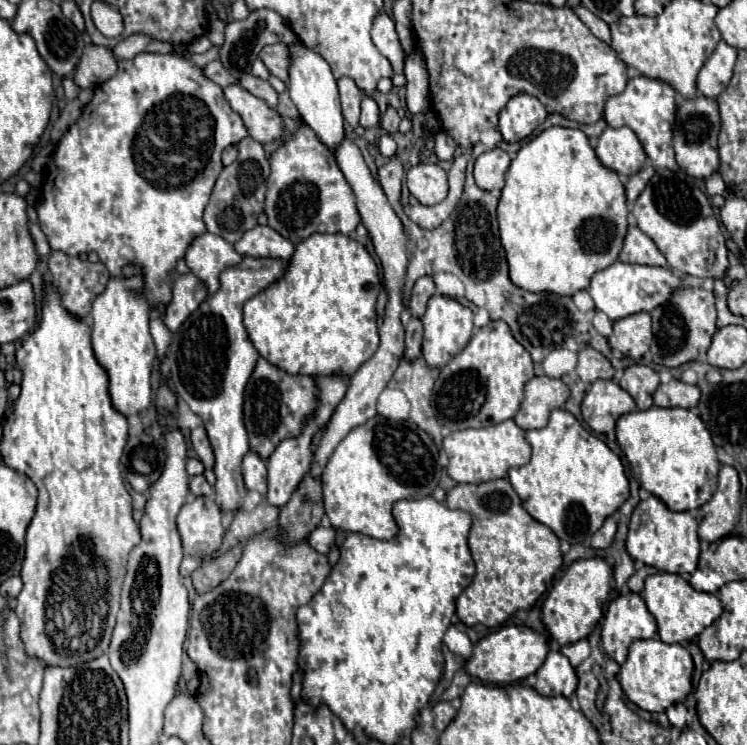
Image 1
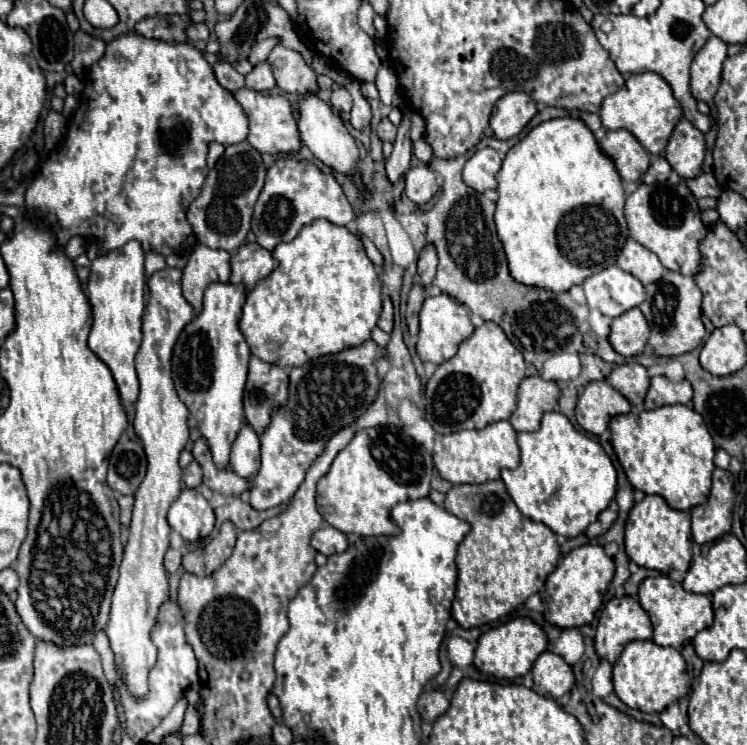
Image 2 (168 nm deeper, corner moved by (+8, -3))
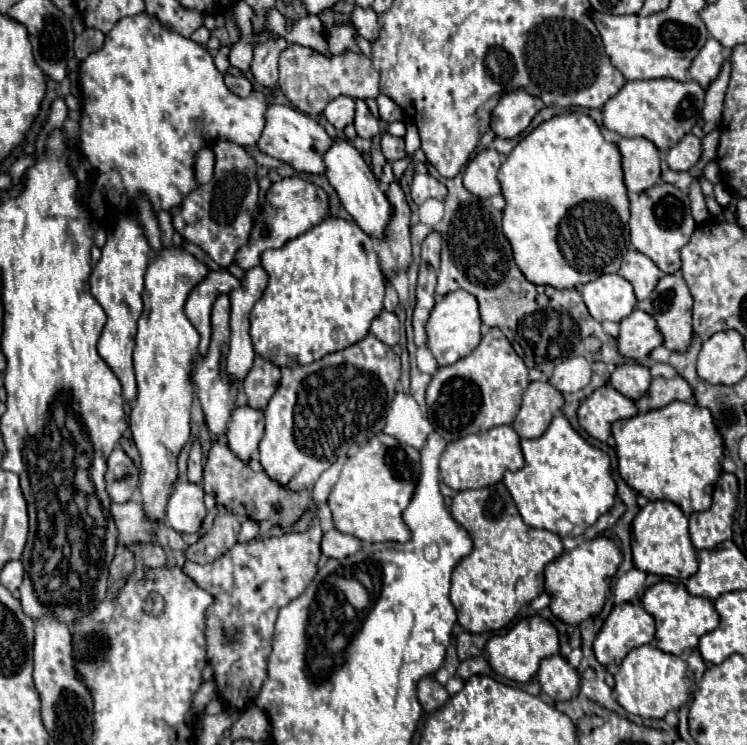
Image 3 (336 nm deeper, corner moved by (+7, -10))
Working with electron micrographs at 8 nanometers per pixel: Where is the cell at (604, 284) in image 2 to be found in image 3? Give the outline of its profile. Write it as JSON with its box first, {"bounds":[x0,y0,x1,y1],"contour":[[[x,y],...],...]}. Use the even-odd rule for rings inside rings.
{"bounds":[582,274,636,322],"contour":[[[604,274],[584,284],[582,298],[592,318],[596,318],[598,322],[620,322],[636,306],[632,286],[618,274]]]}

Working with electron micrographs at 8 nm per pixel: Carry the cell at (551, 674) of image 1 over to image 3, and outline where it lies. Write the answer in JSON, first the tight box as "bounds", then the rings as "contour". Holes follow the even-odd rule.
{"bounds":[538,654,580,702],"contour":[[[554,654],[542,660],[540,670],[538,670],[538,682],[542,690],[556,702],[570,700],[580,690],[578,672],[560,654]]]}

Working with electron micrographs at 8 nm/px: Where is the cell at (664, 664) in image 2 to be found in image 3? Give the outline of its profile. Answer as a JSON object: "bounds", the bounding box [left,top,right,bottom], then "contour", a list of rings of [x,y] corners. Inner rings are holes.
{"bounds":[614,646,690,718],"contour":[[[638,646],[634,648],[620,664],[620,670],[614,676],[616,686],[614,694],[618,704],[640,718],[664,718],[666,712],[678,710],[690,698],[688,688],[688,664],[674,656],[660,652],[656,646]]]}

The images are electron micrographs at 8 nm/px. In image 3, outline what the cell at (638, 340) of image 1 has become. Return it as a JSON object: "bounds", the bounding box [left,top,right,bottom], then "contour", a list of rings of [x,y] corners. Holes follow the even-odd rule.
{"bounds":[618,308,664,360],"contour":[[[634,308],[632,314],[620,322],[618,350],[626,358],[642,360],[662,342],[664,338],[656,328],[656,320],[652,320],[652,316],[640,308]]]}

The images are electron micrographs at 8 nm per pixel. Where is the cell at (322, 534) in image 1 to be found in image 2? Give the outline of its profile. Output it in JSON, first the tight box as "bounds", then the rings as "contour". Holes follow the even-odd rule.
{"bounds":[311,527,349,555],"contour":[[[321,527],[313,533],[311,537],[311,547],[323,555],[331,555],[331,553],[341,553],[349,547],[349,537],[341,531],[337,531],[335,527]]]}

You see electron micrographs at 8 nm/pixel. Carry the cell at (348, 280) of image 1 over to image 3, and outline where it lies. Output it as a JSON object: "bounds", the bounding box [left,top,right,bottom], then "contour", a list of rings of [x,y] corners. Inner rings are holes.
{"bounds":[250,216,384,368],"contour":[[[326,216],[320,224],[288,240],[282,248],[266,250],[260,256],[260,266],[268,274],[268,286],[250,312],[250,336],[256,354],[280,368],[294,364],[312,364],[326,354],[360,342],[368,334],[372,318],[382,312],[384,274],[378,266],[374,240],[364,234],[352,220]]]}

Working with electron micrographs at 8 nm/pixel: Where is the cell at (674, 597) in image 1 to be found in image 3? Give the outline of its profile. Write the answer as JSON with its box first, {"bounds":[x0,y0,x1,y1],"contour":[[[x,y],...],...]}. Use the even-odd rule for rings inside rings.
{"bounds":[642,580,718,656],"contour":[[[662,580],[648,588],[642,598],[642,606],[656,620],[656,648],[674,656],[680,656],[688,648],[696,648],[698,640],[718,626],[718,612],[712,600],[692,596],[682,584],[674,584],[668,580]]]}

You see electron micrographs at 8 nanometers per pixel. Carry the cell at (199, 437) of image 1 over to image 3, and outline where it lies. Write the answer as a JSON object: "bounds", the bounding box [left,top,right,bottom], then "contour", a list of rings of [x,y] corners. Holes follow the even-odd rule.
{"bounds":[204,440,312,528],"contour":[[[216,440],[212,444],[206,464],[204,464],[204,492],[212,494],[216,498],[216,502],[222,504],[232,514],[246,516],[256,522],[272,522],[282,528],[296,524],[312,502],[312,490],[304,488],[300,492],[292,492],[290,488],[276,484],[276,480],[272,480],[262,470],[256,456],[252,460],[240,460],[228,448],[228,444],[224,444],[220,440]]]}

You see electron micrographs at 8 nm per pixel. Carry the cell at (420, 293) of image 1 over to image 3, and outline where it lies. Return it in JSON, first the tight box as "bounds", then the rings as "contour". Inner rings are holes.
{"bounds":[422,232,440,268],"contour":[[[430,232],[422,242],[422,260],[434,268],[440,266],[440,238],[440,232]]]}

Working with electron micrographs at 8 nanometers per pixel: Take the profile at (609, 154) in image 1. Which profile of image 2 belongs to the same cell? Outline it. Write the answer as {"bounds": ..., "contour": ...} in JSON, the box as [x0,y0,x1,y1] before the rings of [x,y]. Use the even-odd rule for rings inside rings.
{"bounds":[599,129,649,183],"contour":[[[625,129],[607,131],[603,139],[599,139],[601,151],[613,159],[623,181],[635,183],[649,167],[649,155],[641,147],[641,143]]]}

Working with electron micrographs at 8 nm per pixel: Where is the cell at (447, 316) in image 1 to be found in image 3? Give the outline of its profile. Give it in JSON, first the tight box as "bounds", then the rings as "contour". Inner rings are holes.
{"bounds":[426,290,480,366],"contour":[[[456,290],[446,294],[440,302],[436,302],[430,320],[426,324],[428,334],[428,348],[432,350],[438,366],[450,366],[458,362],[460,358],[468,356],[478,344],[480,344],[480,312],[478,312],[478,300],[464,290]]]}

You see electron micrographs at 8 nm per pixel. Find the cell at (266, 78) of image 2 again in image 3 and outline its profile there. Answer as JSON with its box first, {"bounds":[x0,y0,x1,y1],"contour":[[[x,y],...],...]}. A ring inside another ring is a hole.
{"bounds":[252,36,288,88],"contour":[[[282,36],[254,46],[252,74],[260,86],[272,88],[278,82],[278,58],[280,58],[280,52],[286,50],[286,46],[288,42]]]}

